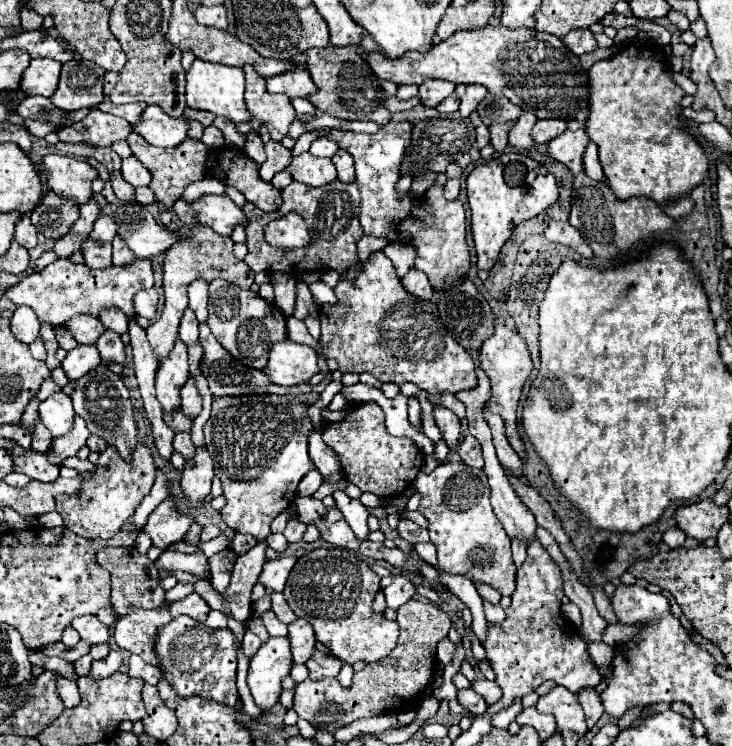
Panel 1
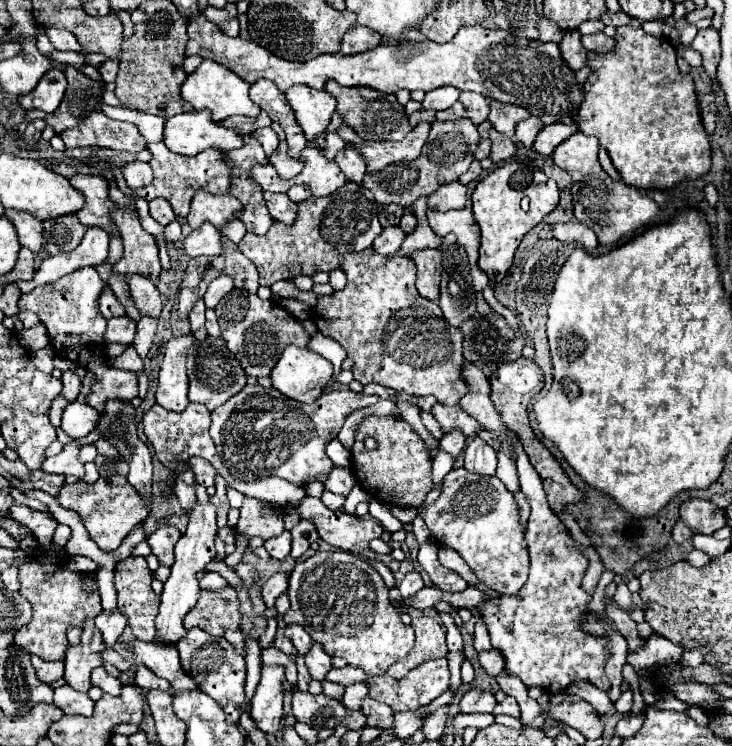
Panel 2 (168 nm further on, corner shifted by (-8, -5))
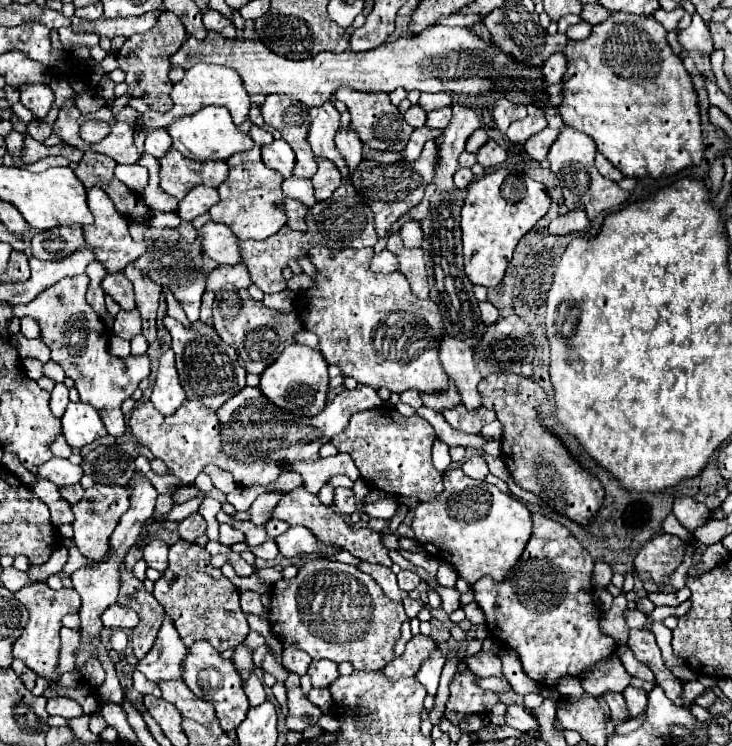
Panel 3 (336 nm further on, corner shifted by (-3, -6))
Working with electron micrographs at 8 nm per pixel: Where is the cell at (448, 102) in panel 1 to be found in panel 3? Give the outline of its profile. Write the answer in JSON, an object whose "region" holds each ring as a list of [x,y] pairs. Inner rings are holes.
{"region":[[[441,108],[441,110],[433,110],[431,114],[427,114],[427,126],[429,128],[447,128],[451,120],[451,108]]]}

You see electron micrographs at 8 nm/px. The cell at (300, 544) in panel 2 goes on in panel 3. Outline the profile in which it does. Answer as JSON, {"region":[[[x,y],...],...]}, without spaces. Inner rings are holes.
{"region":[[[291,526],[285,534],[277,536],[275,542],[279,546],[279,552],[283,556],[287,556],[287,558],[293,558],[293,556],[299,556],[299,554],[317,552],[315,536],[303,526]]]}

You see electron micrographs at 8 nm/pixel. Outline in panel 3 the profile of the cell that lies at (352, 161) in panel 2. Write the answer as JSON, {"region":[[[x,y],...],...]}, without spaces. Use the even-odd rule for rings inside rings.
{"region":[[[341,128],[335,136],[335,144],[339,148],[339,152],[345,156],[349,170],[353,172],[355,166],[363,160],[363,142],[359,140],[359,136],[355,136],[355,130]]]}

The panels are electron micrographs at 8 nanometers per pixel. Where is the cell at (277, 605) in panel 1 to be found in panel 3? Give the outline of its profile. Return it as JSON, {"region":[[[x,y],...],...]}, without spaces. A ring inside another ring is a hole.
{"region":[[[287,646],[287,648],[283,650],[281,660],[283,660],[283,668],[285,668],[287,672],[297,674],[297,676],[307,674],[307,668],[309,668],[309,664],[311,664],[309,654],[303,652],[303,650],[299,650],[299,648],[293,648],[293,646]]]}

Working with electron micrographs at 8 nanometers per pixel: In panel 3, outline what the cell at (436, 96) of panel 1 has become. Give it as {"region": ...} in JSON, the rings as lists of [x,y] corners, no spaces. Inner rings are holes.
{"region":[[[447,92],[421,94],[419,106],[421,106],[425,112],[433,112],[433,110],[439,110],[439,108],[443,108],[443,106],[451,106],[451,94],[447,94]]]}

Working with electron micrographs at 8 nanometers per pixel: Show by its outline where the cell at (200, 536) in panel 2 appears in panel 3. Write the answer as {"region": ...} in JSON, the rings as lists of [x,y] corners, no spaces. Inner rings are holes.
{"region":[[[165,616],[155,646],[143,660],[139,660],[137,670],[155,684],[163,680],[183,680],[183,656],[187,656],[187,648],[179,640],[171,620]]]}

